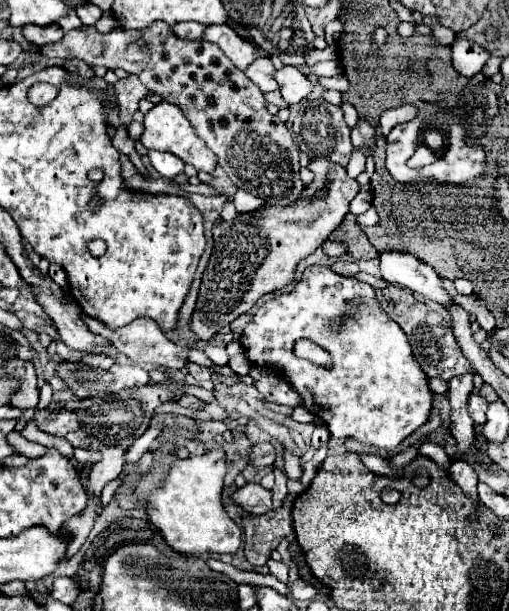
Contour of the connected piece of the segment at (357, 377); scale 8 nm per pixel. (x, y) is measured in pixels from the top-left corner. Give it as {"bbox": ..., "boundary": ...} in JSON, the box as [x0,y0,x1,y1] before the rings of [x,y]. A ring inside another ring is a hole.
{"bbox":[240,266,432,450],"boundary":[[[308,266],[292,292],[280,294],[258,308],[252,322],[246,324],[240,342],[256,364],[282,364],[282,376],[288,378],[292,388],[302,396],[308,410],[310,404],[316,408],[314,414],[326,422],[334,438],[356,438],[362,444],[376,446],[378,450],[394,450],[406,436],[428,420],[432,392],[426,374],[420,370],[406,334],[402,334],[402,328],[382,312],[372,286],[366,282],[338,276],[326,266]],[[300,338],[308,338],[322,346],[334,360],[332,368],[320,368],[308,360],[296,358],[292,348]]]}

